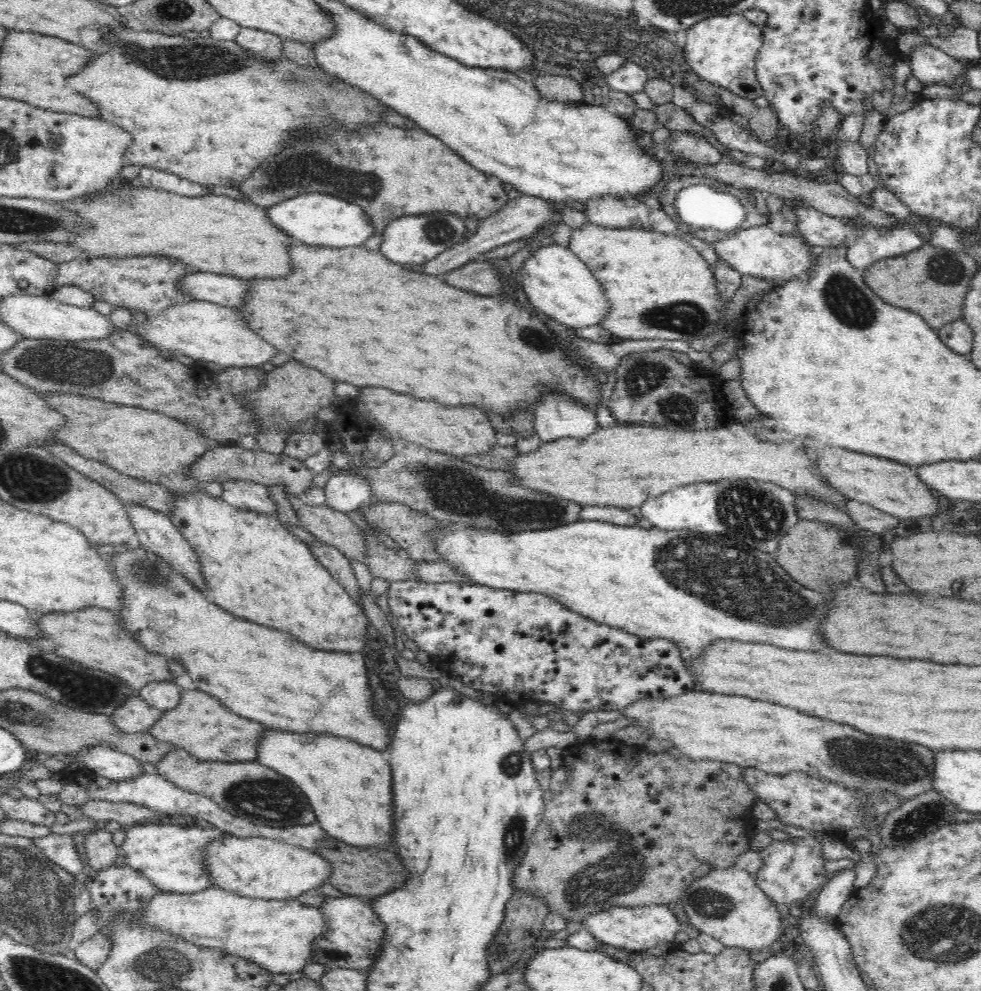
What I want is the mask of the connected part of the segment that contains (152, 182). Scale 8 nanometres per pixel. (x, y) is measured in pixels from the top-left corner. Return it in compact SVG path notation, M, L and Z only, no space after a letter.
M144 165L141 167L139 177L142 181L142 186L146 189L166 190L191 197L210 195L210 190L205 184L186 180L162 169Z

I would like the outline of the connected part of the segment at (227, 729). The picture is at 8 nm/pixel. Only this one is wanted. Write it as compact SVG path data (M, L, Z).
M198 688L184 689L180 692L180 697L180 706L164 711L164 718L148 732L157 739L178 745L178 748L202 761L237 763L257 760L267 727L260 722L240 718L238 714L230 712L218 697Z

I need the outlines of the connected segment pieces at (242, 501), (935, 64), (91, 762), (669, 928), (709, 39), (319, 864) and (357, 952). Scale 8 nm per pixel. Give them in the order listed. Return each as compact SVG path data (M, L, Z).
M251 480L222 482L223 499L234 508L279 517L277 504L269 497L267 486Z
M930 42L914 46L909 56L912 74L924 86L952 86L957 77L965 74L964 65Z
M105 746L84 750L74 758L79 760L81 768L85 766L87 770L114 782L130 782L146 772L138 759Z
M666 905L656 906L634 906L614 907L604 910L600 914L594 914L588 918L588 922L582 922L586 930L602 943L610 944L612 949L632 950L635 953L642 953L649 948L656 948L660 944L668 944L676 940L676 936L682 932L680 920L674 916L674 912Z
M742 13L714 15L695 22L688 30L683 56L690 69L705 83L712 83L738 96L754 100L764 95L757 78L757 59L767 30L750 22Z
M229 835L206 848L208 869L214 885L222 889L267 901L296 899L296 896L318 888L334 874L334 865L324 857L272 838L236 838Z
M345 895L329 897L328 902L324 902L320 909L330 917L330 932L326 932L326 938L314 944L312 962L322 964L328 969L342 967L359 971L368 971L376 965L384 942L390 940L390 935L386 933L386 923L378 917L372 906L365 899Z

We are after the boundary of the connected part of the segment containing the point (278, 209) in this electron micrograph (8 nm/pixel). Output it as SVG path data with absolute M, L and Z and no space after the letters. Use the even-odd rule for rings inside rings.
M322 192L304 193L294 198L287 198L285 201L268 207L268 215L276 226L286 230L288 235L310 246L334 249L363 246L368 238L379 233L374 221L358 204L352 204L348 200Z

